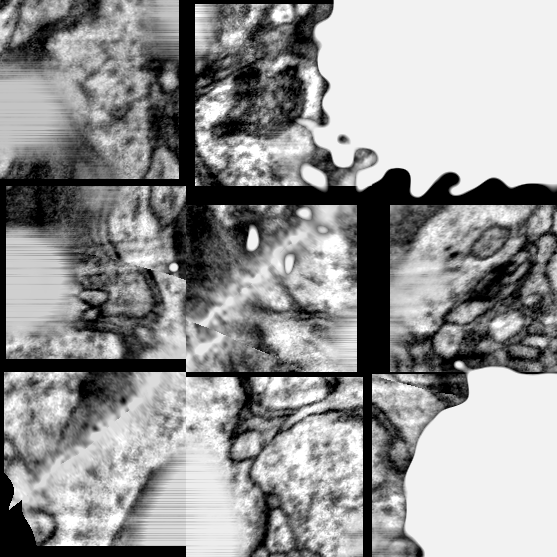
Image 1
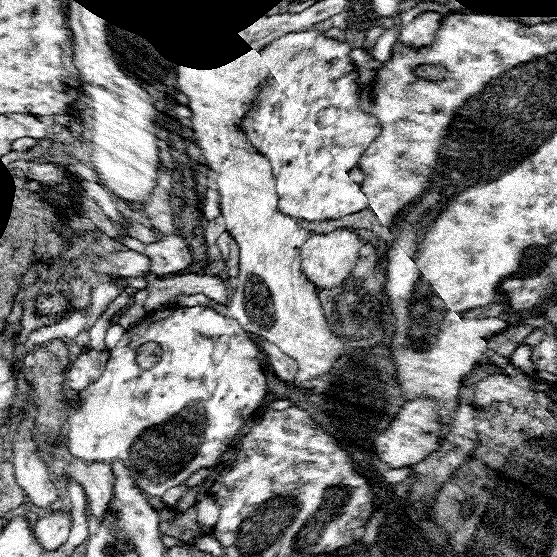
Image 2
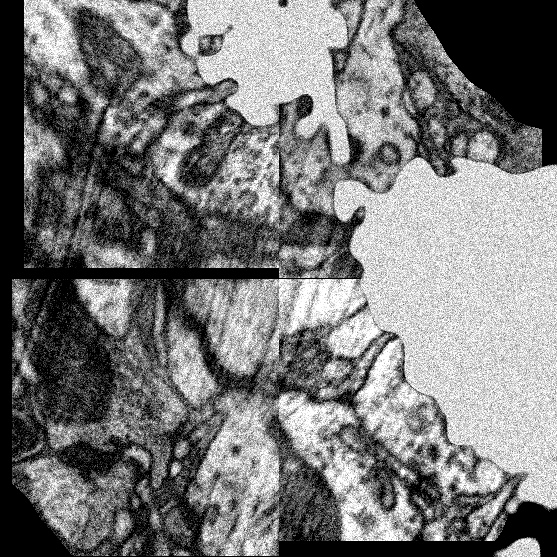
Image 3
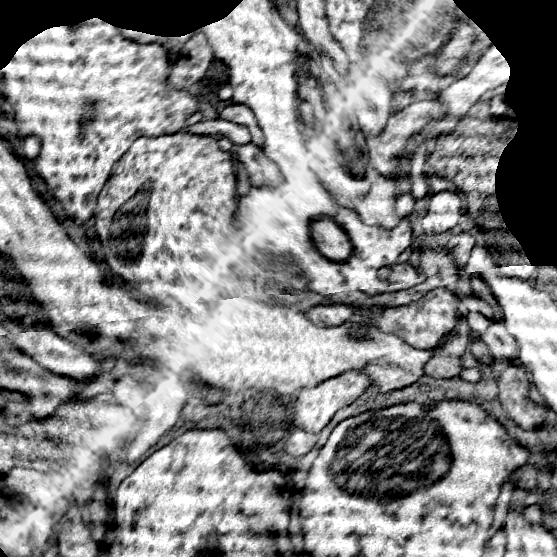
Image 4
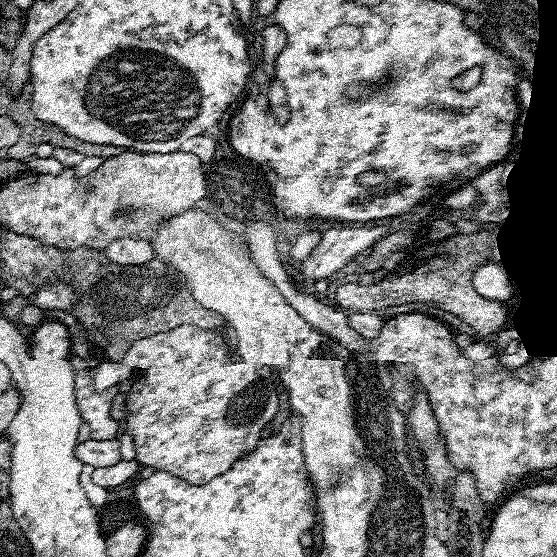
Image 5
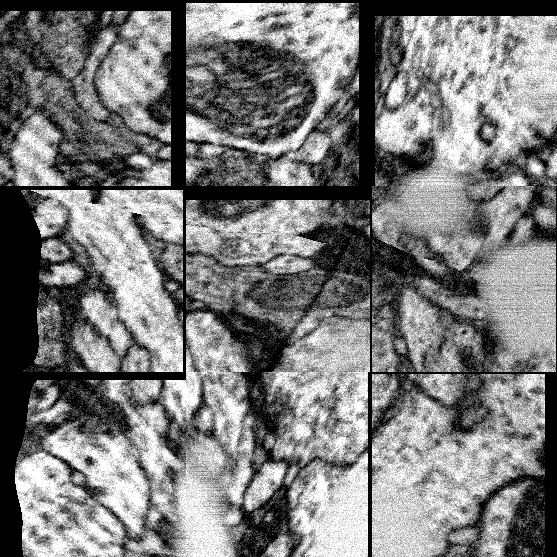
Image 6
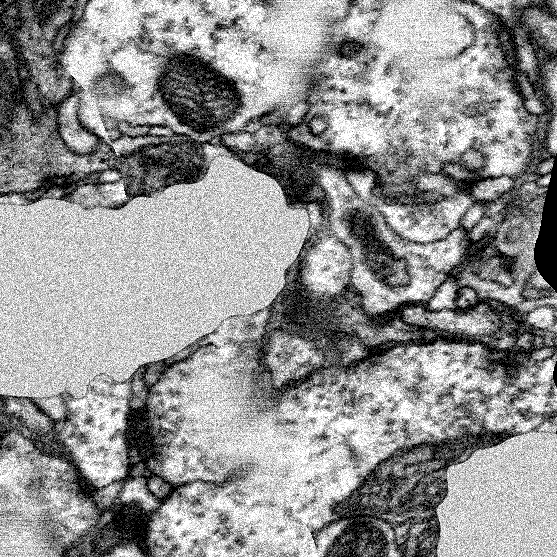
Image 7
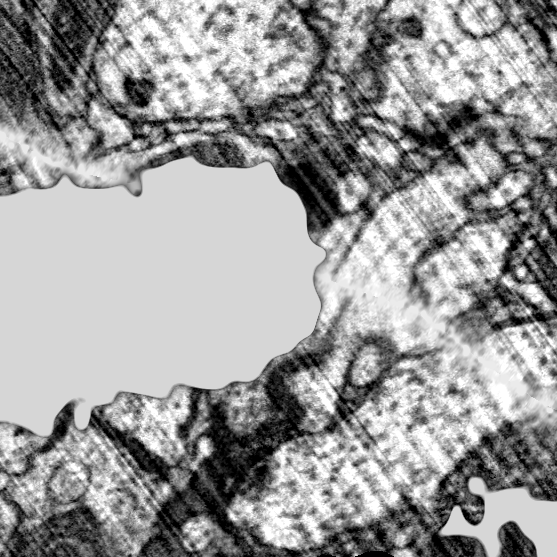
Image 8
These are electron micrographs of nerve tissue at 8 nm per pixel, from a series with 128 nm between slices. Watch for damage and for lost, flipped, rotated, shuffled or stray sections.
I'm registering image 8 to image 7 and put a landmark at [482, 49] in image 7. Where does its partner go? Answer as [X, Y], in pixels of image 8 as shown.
[518, 24]

